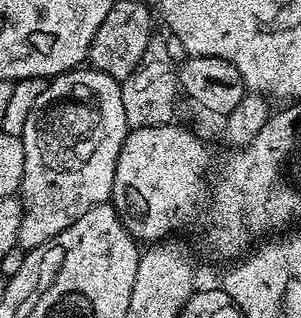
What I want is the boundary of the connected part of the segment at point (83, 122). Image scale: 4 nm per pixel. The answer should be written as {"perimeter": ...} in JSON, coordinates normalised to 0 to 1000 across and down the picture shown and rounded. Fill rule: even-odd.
{"perimeter":[[[256,214],[193,236],[150,270],[80,371],[73,418],[86,516],[60,601],[80,654],[60,774],[80,792],[179,755],[259,679],[369,626],[392,491],[432,406],[405,330],[405,277],[379,239]]]}

